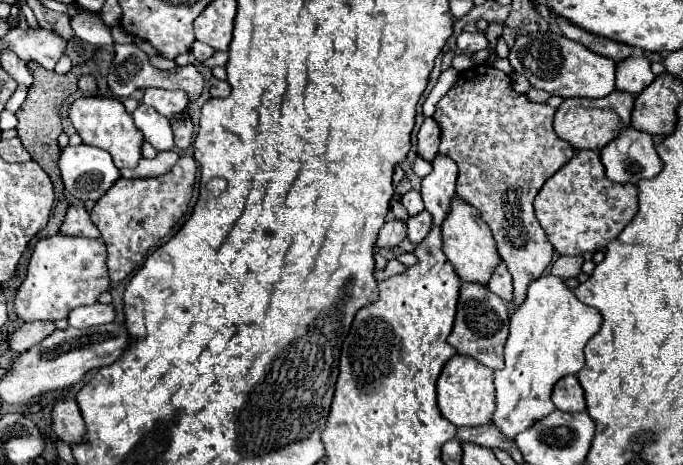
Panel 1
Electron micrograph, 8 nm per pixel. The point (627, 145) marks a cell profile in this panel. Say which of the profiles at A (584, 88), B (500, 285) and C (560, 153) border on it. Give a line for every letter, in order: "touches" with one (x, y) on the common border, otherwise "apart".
A: apart
B: apart
C: apart

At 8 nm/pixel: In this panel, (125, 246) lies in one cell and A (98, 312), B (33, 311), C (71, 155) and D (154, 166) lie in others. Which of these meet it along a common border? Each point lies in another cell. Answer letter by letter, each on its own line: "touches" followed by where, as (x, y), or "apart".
A: apart
B: touches (106, 260)
C: touches (108, 189)
D: touches (151, 176)

